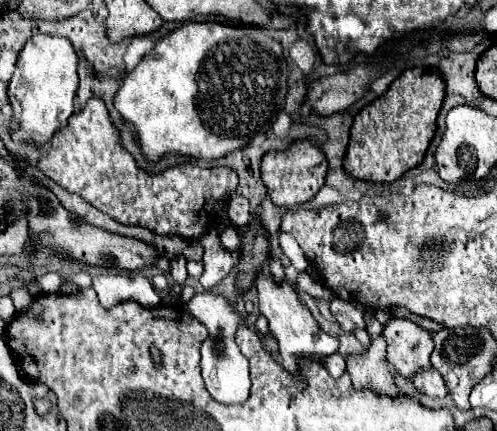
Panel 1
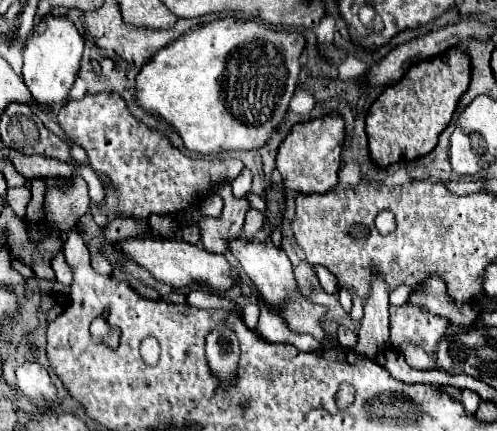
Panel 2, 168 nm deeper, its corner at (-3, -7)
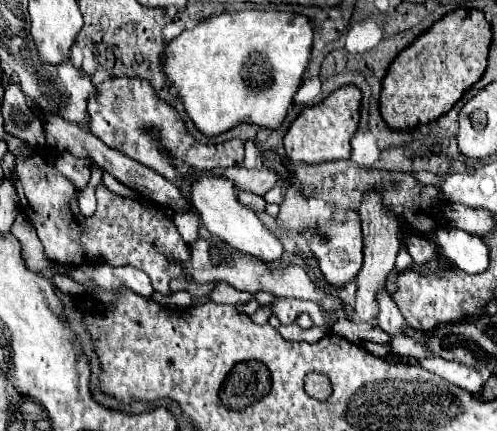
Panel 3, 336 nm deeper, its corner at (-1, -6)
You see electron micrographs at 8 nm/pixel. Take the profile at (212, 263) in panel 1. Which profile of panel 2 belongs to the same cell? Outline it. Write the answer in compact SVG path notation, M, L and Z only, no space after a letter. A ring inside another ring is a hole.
M224 183L220 187L216 187L216 193L224 199L224 209L222 215L218 219L212 217L202 217L202 221L198 221L198 229L202 235L202 245L206 251L212 253L222 253L226 255L228 243L236 237L240 237L240 229L244 223L244 215L248 211L248 201L246 199L234 199L232 191L230 191L230 183Z

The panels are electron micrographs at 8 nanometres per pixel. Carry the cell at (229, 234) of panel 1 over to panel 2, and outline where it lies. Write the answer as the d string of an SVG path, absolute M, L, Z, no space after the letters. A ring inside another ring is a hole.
M248 211L246 213L246 219L244 219L244 227L242 227L242 235L244 239L252 239L264 225L264 213L260 211Z

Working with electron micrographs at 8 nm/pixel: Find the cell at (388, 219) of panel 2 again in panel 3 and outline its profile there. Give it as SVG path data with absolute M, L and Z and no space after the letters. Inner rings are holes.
M374 188L366 193L360 204L360 220L362 230L364 230L364 260L362 270L358 272L358 292L356 292L356 318L358 320L376 320L378 316L378 302L376 294L384 286L388 272L394 268L395 260L401 247L397 238L399 227L392 214L386 212L382 207L382 196L378 189Z

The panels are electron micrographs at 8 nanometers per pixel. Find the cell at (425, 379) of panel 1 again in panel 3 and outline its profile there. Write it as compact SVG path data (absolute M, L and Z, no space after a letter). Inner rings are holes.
M384 288L378 294L378 326L388 332L390 336L402 336L402 326L406 326L406 320L400 316L400 310L396 306L396 302L392 300L390 292Z

